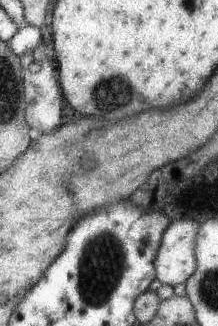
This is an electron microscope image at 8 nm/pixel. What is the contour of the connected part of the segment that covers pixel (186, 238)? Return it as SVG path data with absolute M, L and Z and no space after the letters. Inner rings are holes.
M183 219L171 223L157 248L154 259L155 279L161 285L183 283L195 271L195 236L199 227L195 221Z

